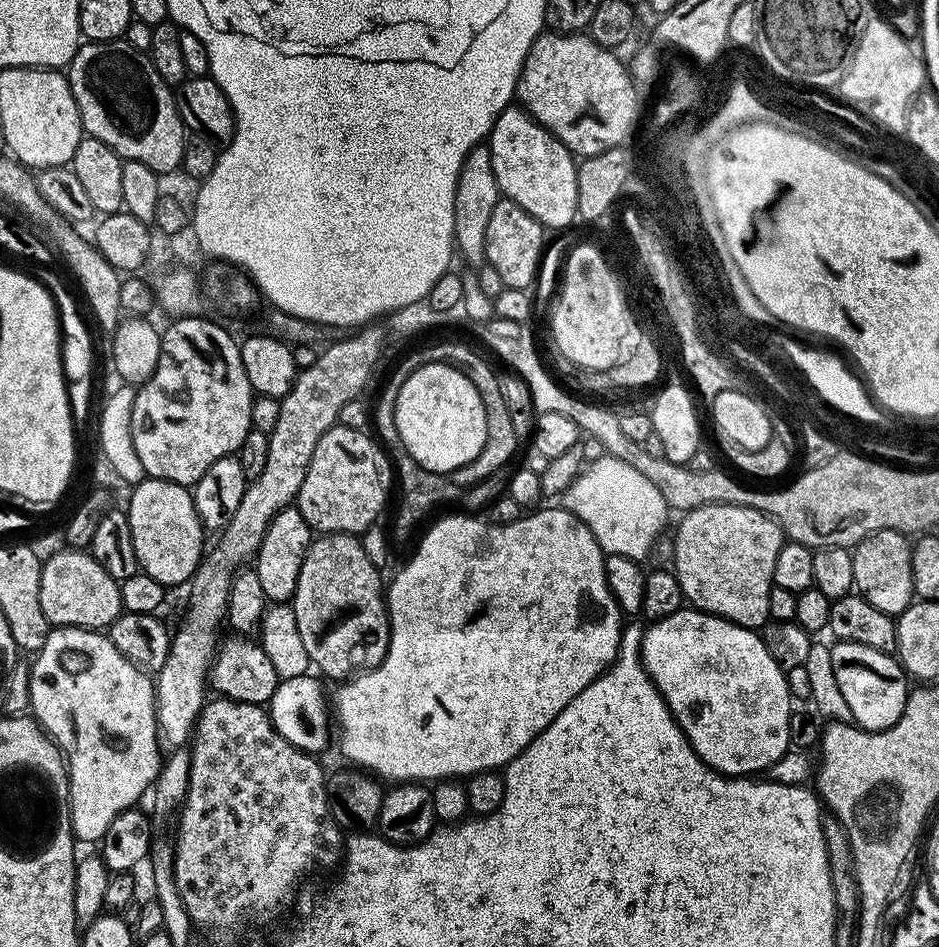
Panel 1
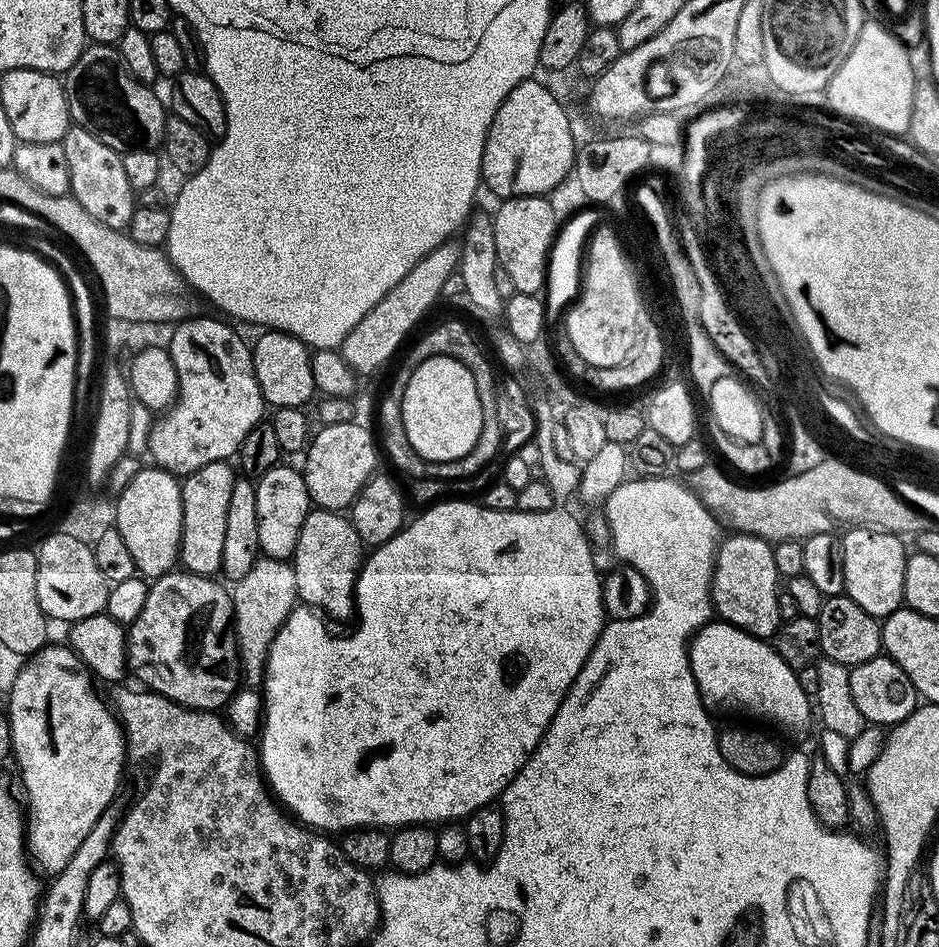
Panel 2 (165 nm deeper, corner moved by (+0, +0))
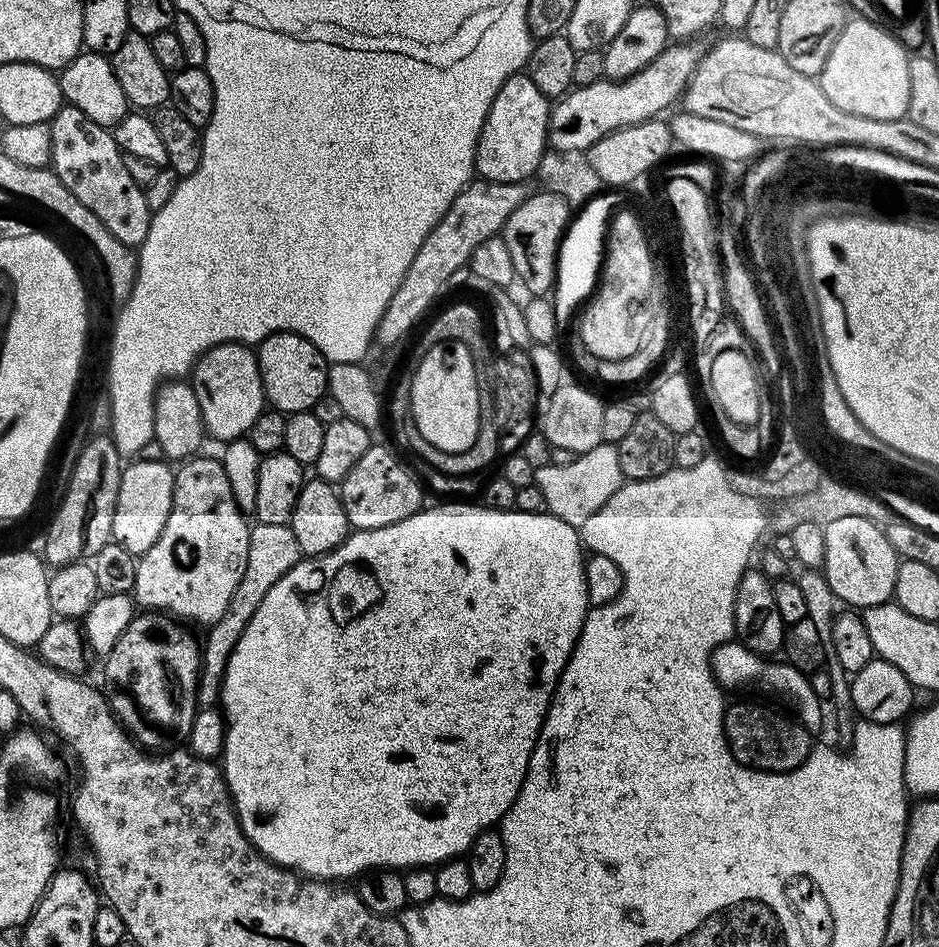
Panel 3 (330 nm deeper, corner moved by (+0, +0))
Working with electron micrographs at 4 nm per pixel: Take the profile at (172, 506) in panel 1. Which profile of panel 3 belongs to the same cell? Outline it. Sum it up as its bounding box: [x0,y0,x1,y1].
[111,459,176,557]

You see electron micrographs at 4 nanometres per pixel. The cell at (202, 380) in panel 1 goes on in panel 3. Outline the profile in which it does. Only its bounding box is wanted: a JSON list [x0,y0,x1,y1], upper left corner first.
[190,344,266,442]

